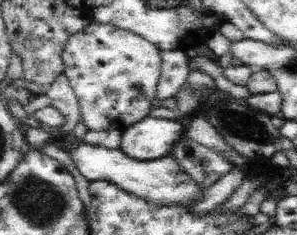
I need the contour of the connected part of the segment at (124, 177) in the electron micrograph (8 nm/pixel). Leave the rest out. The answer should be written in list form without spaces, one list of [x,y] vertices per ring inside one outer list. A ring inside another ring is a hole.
[[[85,142],[75,144],[69,151],[78,170],[89,182],[105,181],[119,190],[127,192],[148,204],[162,208],[168,206],[193,206],[204,200],[207,188],[203,188],[190,174],[184,172],[174,151],[170,150],[161,157],[150,160],[134,160],[118,149],[108,150],[101,146],[90,146]]]

